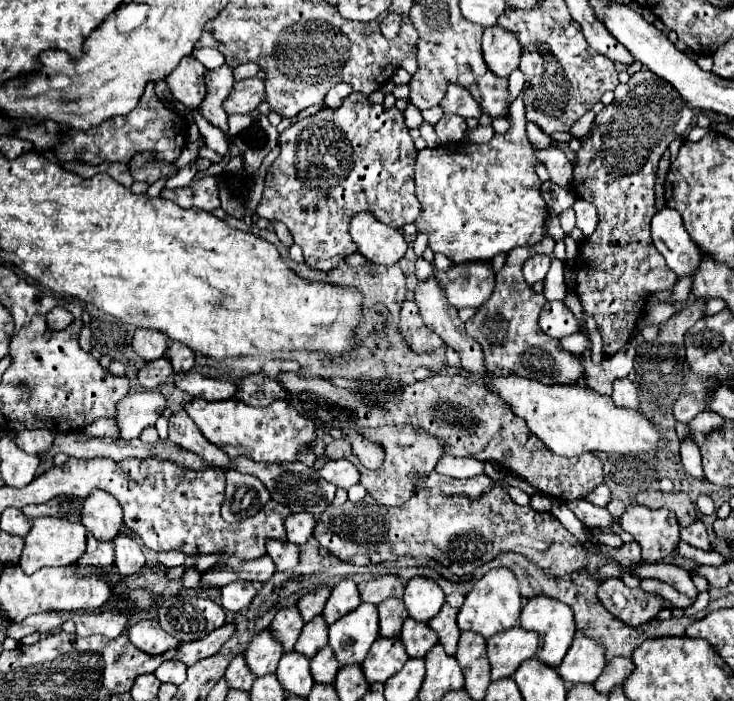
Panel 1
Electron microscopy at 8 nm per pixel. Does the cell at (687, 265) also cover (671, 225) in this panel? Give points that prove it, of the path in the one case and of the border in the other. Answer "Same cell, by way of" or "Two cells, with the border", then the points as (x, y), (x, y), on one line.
Same cell, by way of (693, 262)

